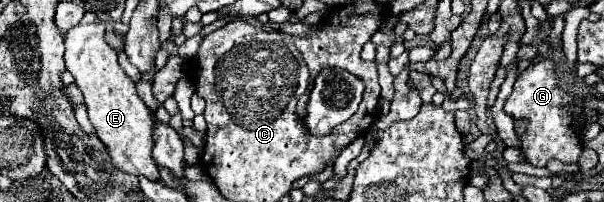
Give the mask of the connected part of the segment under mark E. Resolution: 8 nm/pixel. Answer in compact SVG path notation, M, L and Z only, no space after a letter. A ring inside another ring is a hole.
M103 22L77 24L65 32L65 68L73 74L75 84L85 96L89 120L101 142L107 146L115 168L157 180L157 164L151 158L151 112L141 98L137 98L133 80L123 72L117 62L117 52L107 44Z

